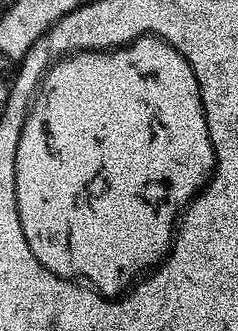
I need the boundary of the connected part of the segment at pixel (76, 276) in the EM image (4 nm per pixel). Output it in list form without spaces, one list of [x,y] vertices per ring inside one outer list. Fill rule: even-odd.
[[[151,35],[140,37],[136,41],[131,41],[128,45],[122,45],[115,49],[107,51],[97,51],[95,53],[74,53],[53,64],[48,72],[44,74],[43,81],[38,86],[36,97],[36,109],[40,112],[40,117],[30,115],[26,119],[26,123],[22,127],[22,139],[18,139],[18,155],[16,156],[16,179],[18,182],[18,219],[22,223],[22,235],[26,235],[26,243],[30,243],[30,251],[34,253],[38,259],[38,263],[42,263],[42,267],[46,267],[46,271],[50,271],[54,275],[64,277],[67,281],[83,283],[101,293],[109,299],[116,299],[121,296],[139,278],[141,275],[147,274],[156,268],[167,258],[168,251],[172,247],[172,239],[176,232],[177,224],[188,207],[189,201],[208,184],[208,178],[212,176],[216,167],[216,153],[212,150],[212,136],[208,134],[208,124],[206,123],[206,115],[204,114],[204,101],[200,98],[200,88],[198,87],[198,79],[194,75],[194,71],[190,67],[190,63],[181,53],[174,47],[167,45],[165,41],[159,37]],[[100,181],[164,181],[160,185],[160,189],[100,189]]]

